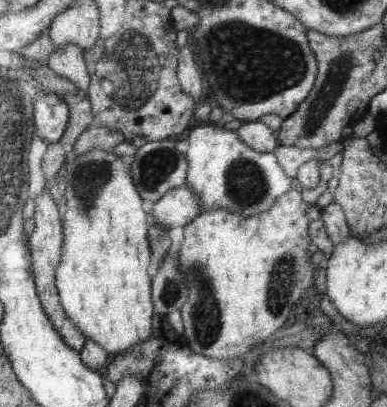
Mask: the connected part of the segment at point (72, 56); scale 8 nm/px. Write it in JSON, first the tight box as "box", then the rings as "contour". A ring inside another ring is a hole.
{"box":[47,43,89,92],"contour":[[[73,43],[54,49],[47,57],[47,66],[53,73],[71,81],[79,89],[88,92],[89,76],[81,47]]]}

